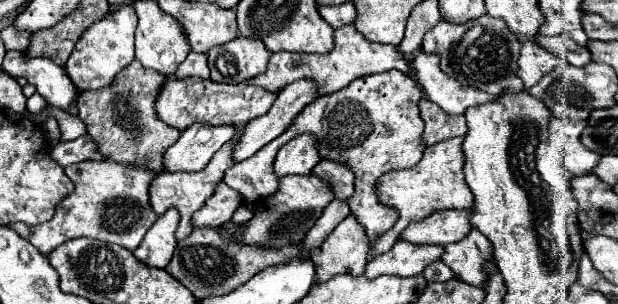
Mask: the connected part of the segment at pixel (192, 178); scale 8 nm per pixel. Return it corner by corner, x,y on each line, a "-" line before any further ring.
239,127
239,133
233,141
229,141
229,145
223,145
215,155
213,159
207,163
205,169
201,171
195,171
195,173
161,173
157,175
153,181
151,181
151,187
149,187
149,195
151,195
151,209
155,211
157,217
161,217
169,207
177,209
181,213
181,221
179,221
179,227
175,231
175,239
177,241
183,241
187,239
191,233
193,233
193,223
191,223
191,217
197,209
203,207
203,203
213,195
215,187
221,183
225,171
229,167
233,167
233,159
231,159
231,149
233,149
233,143
239,139
241,135
241,127

